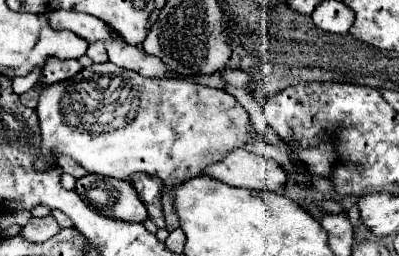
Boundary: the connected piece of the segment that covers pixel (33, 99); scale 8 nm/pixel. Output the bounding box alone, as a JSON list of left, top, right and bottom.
[20,81,46,109]

